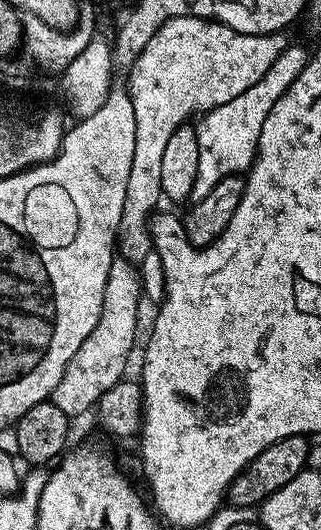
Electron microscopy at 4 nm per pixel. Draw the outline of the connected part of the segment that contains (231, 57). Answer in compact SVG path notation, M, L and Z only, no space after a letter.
M173 16L149 38L149 46L132 62L125 81L137 118L137 142L133 142L133 163L129 165L129 183L125 186L125 206L117 237L117 252L122 259L138 266L153 251L149 217L160 207L161 157L173 132L188 123L190 116L198 117L217 106L225 106L225 102L233 102L237 94L245 94L249 86L261 82L280 54L287 50L287 35L286 31L241 34L215 20Z

